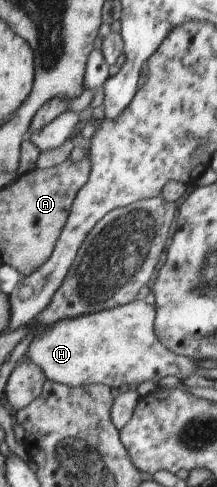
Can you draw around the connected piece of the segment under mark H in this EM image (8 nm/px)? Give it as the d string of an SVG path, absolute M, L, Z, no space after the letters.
M133 300L89 315L63 319L34 337L27 346L26 356L42 368L49 381L67 387L100 383L117 389L138 386L141 382L157 382L164 376L182 381L195 374L199 359L179 355L162 344L152 332L152 318L156 318L154 309L146 302Z

